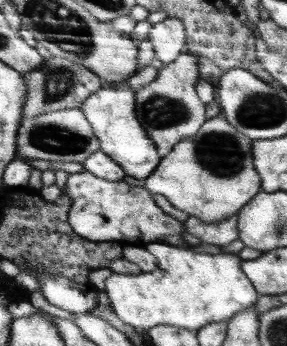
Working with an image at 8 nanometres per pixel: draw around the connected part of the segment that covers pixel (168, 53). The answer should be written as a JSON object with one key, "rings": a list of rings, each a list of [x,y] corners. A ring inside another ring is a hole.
{"rings":[[[164,17],[163,21],[152,24],[148,39],[155,49],[155,58],[168,65],[185,49],[185,27],[181,19]]]}

